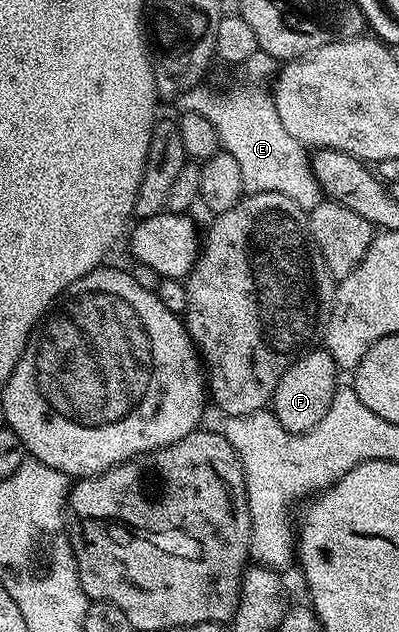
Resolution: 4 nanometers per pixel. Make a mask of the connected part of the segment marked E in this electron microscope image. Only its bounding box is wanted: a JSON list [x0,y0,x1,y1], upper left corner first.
[191,86,322,212]

